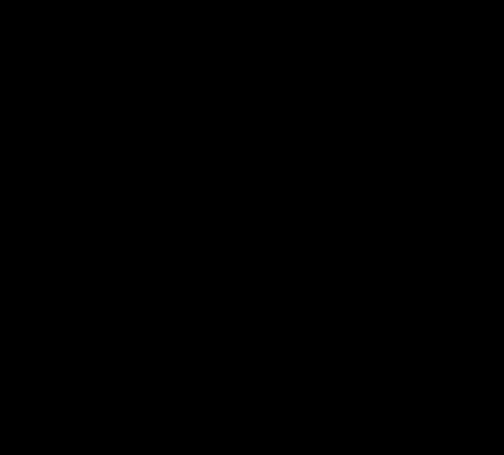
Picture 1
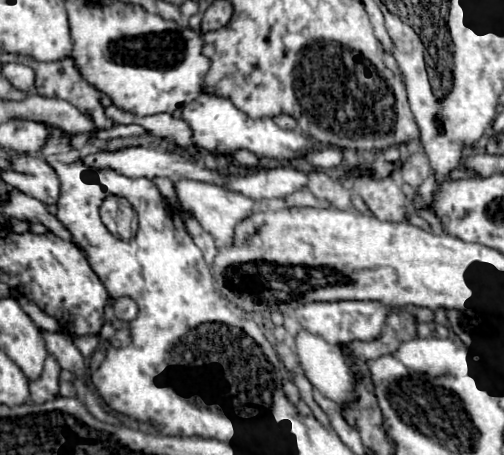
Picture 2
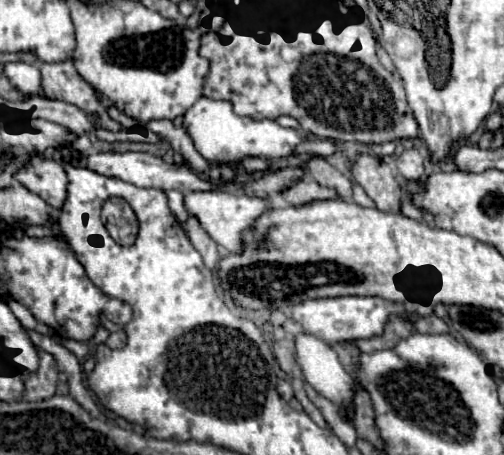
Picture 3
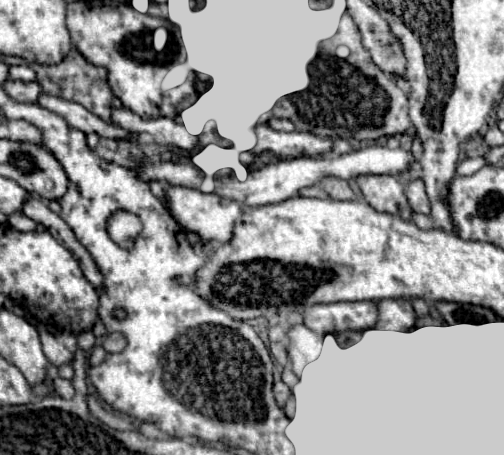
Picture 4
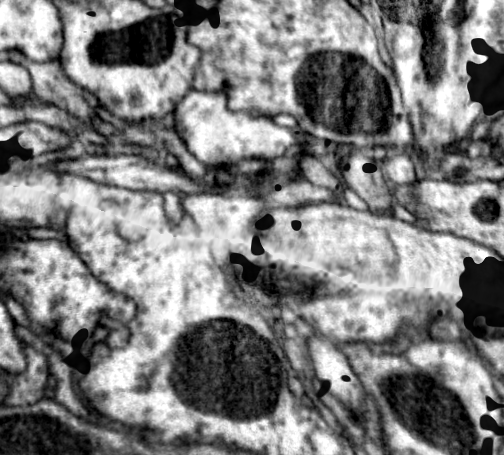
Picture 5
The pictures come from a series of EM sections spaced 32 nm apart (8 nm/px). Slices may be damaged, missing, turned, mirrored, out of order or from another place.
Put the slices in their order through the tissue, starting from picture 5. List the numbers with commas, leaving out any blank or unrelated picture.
5, 3, 2, 4

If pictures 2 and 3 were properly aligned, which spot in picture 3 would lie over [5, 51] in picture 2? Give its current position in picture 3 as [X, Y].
[8, 52]

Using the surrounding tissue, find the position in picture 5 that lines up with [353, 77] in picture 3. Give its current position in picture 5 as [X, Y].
[355, 77]

